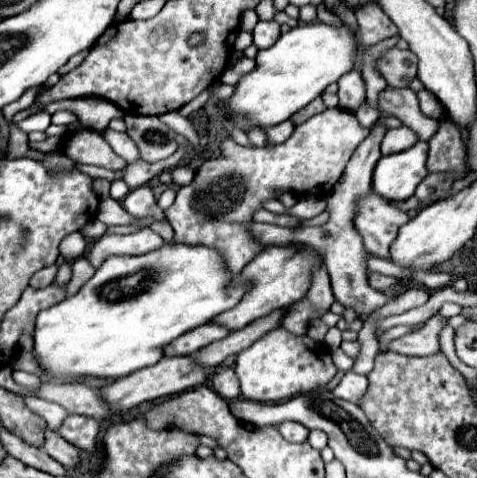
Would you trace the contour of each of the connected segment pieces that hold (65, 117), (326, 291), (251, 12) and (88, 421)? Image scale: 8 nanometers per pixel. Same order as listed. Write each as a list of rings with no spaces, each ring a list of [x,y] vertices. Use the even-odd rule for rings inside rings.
[[[61,109],[61,111],[57,111],[57,113],[53,113],[53,119],[51,119],[51,123],[55,123],[55,125],[71,125],[71,123],[75,123],[77,121],[77,115],[73,113],[73,111],[65,111],[65,109]]]
[[[317,263],[311,269],[311,287],[309,287],[307,297],[285,307],[279,327],[293,335],[305,335],[309,321],[319,317],[323,311],[327,311],[333,305],[333,301],[335,297],[331,293],[327,269],[323,263]]]
[[[245,9],[245,13],[241,13],[241,29],[251,33],[255,25],[257,25],[257,13],[255,13],[255,9]]]
[[[69,415],[59,433],[73,443],[79,449],[95,451],[97,447],[97,435],[99,435],[99,421],[93,417],[81,417],[81,415]]]

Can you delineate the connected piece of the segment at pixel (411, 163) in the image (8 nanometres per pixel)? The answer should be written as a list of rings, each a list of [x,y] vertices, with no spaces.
[[[419,141],[413,147],[381,157],[373,171],[373,191],[393,203],[405,201],[415,193],[415,187],[427,177],[427,143]]]

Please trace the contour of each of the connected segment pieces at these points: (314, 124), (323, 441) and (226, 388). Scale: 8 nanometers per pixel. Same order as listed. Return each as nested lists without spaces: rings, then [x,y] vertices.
[[[335,107],[297,125],[293,135],[281,145],[241,147],[233,139],[225,139],[221,143],[221,155],[205,161],[197,169],[193,183],[181,187],[175,203],[165,211],[165,219],[175,231],[171,243],[221,249],[229,273],[241,273],[263,247],[255,243],[245,229],[251,223],[251,213],[259,209],[265,199],[275,197],[275,191],[295,191],[301,195],[313,191],[315,195],[321,191],[325,191],[325,195],[331,193],[349,157],[367,133],[369,129],[363,129],[353,113]]]
[[[311,431],[307,441],[309,441],[309,445],[311,445],[313,449],[317,449],[317,451],[321,451],[321,449],[327,447],[327,437],[325,437],[323,431]]]
[[[219,365],[215,369],[215,373],[211,375],[211,381],[213,381],[213,389],[223,399],[237,399],[239,397],[239,381],[237,381],[237,377],[235,377],[231,367]]]

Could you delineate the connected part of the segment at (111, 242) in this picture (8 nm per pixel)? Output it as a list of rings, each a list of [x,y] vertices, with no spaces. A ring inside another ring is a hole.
[[[143,227],[131,235],[103,235],[97,243],[93,243],[87,257],[89,263],[97,269],[109,255],[143,255],[159,249],[161,245],[165,245],[165,241],[149,227]]]

